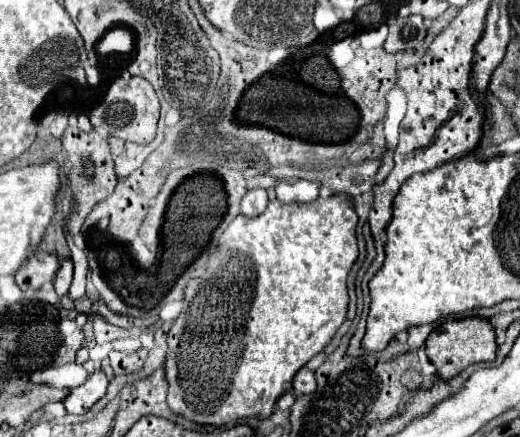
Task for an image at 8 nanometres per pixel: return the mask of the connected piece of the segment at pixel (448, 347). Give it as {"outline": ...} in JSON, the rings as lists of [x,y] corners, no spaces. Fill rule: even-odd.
{"outline":[[[465,318],[465,320],[451,320],[433,330],[425,342],[427,358],[437,368],[437,374],[441,380],[449,382],[449,378],[455,378],[471,364],[481,362],[493,362],[495,360],[495,332],[491,324],[483,318]]]}

